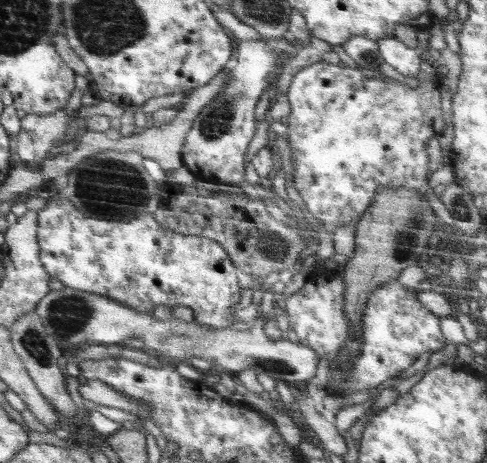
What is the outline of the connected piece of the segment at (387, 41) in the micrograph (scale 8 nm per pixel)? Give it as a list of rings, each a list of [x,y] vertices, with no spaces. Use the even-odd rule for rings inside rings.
[[[382,38],[378,40],[383,62],[390,64],[400,74],[410,78],[420,76],[421,58],[419,48],[409,48],[396,38]]]

